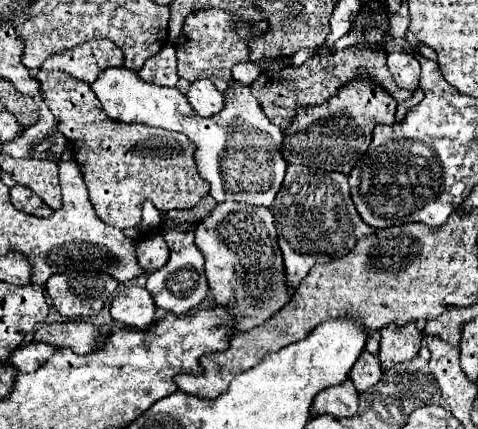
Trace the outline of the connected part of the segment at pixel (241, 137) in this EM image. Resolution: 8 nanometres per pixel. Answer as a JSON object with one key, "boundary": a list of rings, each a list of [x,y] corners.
{"boundary":[[[125,66],[103,70],[91,88],[109,118],[129,124],[139,122],[165,130],[177,130],[195,142],[197,170],[201,178],[211,184],[211,196],[217,202],[233,200],[271,208],[287,168],[281,154],[285,132],[267,120],[249,86],[231,80],[224,92],[226,102],[223,110],[211,118],[197,116],[177,88],[143,82],[137,72]]]}

